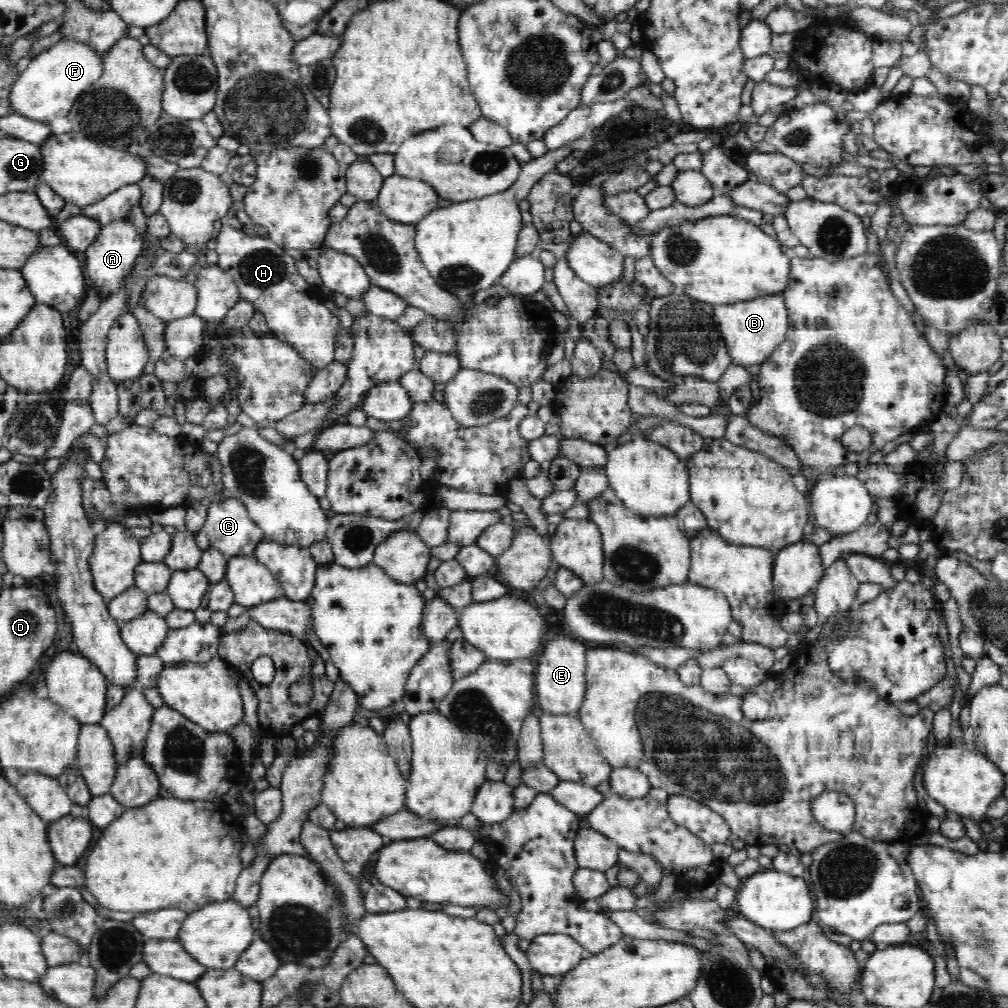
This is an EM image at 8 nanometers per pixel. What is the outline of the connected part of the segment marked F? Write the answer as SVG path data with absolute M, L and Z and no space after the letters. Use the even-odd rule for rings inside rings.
M62 38L57 44L34 57L10 90L13 113L38 122L51 123L55 118L67 116L77 98L101 79L104 54L98 54L90 44Z

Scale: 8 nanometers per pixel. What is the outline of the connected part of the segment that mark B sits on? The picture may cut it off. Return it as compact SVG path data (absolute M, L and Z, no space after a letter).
M783 295L764 296L734 304L718 304L714 306L713 311L714 320L719 326L719 334L726 343L731 364L753 369L753 365L761 365L769 360L776 347L784 342L789 324Z

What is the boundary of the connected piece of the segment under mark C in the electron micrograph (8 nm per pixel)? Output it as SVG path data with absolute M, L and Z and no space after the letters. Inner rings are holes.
M230 496L209 506L201 530L208 535L209 546L229 558L253 556L264 540L262 531L251 520L246 507Z

